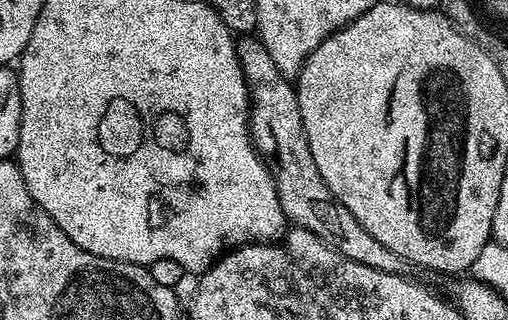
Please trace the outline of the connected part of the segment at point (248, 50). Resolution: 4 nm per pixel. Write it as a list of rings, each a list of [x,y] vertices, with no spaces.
[[[245,34],[237,40],[237,57],[245,69],[245,81],[249,87],[249,136],[273,176],[286,221],[303,230],[311,230],[311,234],[339,250],[339,254],[351,258],[351,262],[363,262],[363,266],[384,272],[404,273],[407,268],[405,260],[387,250],[387,246],[375,242],[375,238],[359,226],[355,214],[351,214],[351,210],[347,210],[347,206],[327,190],[327,182],[323,182],[323,174],[319,174],[319,166],[315,166],[315,158],[311,158],[297,90],[290,77],[284,76],[279,66],[275,66],[271,54],[267,54],[256,35]]]

